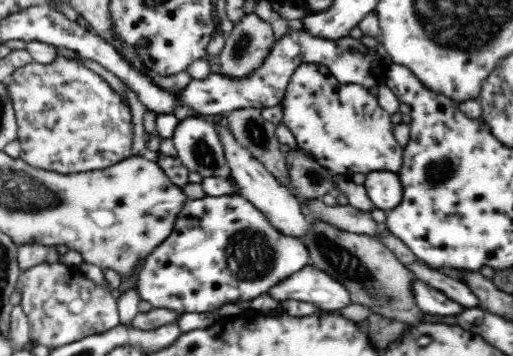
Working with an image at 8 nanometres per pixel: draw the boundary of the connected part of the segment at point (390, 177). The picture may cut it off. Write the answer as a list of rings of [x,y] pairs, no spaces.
[[[369,172],[364,186],[375,209],[385,212],[395,210],[404,199],[400,177],[394,172]]]

